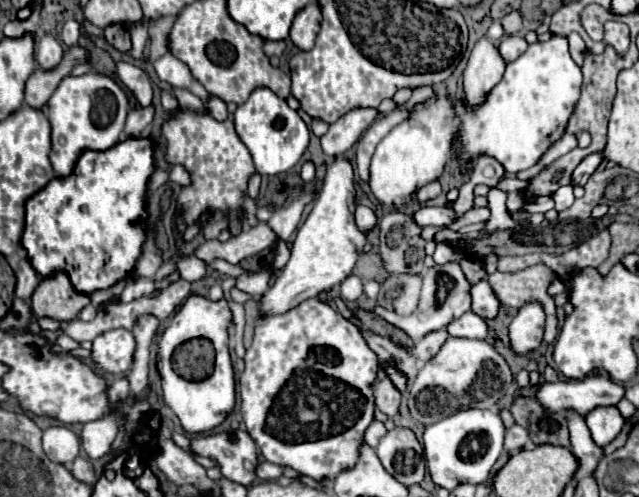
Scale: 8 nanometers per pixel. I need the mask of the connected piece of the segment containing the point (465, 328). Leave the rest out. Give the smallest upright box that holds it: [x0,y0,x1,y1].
[448,311,488,339]

